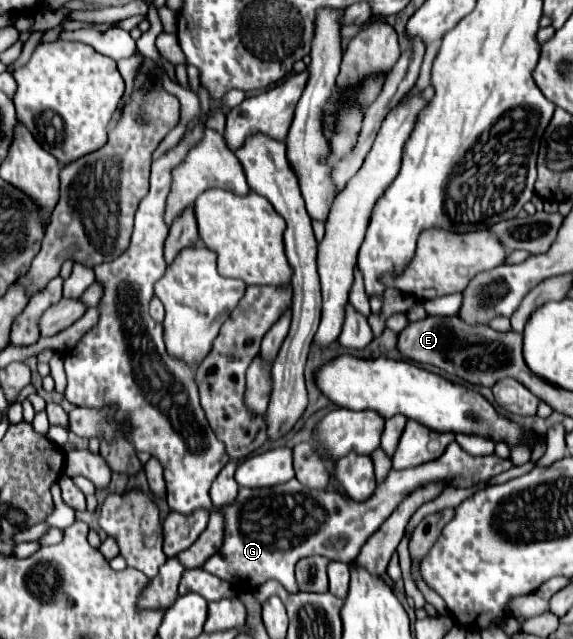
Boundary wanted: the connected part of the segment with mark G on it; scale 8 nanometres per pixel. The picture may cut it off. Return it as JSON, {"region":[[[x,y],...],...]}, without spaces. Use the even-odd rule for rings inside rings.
{"region":[[[457,442],[449,444],[441,458],[425,462],[415,468],[391,470],[375,494],[365,502],[353,502],[331,490],[311,490],[301,486],[297,478],[271,488],[239,488],[237,498],[219,512],[225,520],[225,536],[221,548],[207,558],[203,570],[235,586],[239,582],[245,590],[253,590],[267,580],[277,580],[287,592],[299,592],[293,568],[305,556],[325,556],[337,562],[353,562],[363,542],[391,516],[397,504],[415,488],[429,482],[443,482],[445,486],[469,488],[479,482],[513,468],[513,462],[489,456],[471,456]]]}

